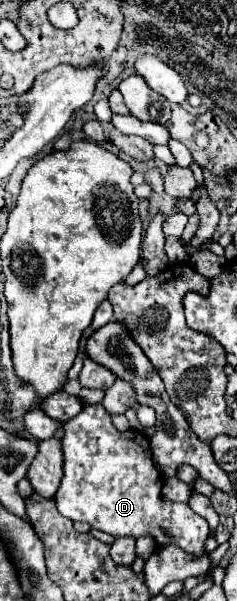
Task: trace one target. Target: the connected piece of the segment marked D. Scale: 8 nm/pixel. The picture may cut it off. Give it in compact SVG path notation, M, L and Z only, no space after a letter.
M87 404L73 420L63 424L63 480L55 494L57 510L71 520L87 522L91 528L107 532L111 536L151 536L159 546L177 546L189 554L205 554L205 540L209 534L207 522L197 516L185 502L171 502L161 496L161 472L157 472L151 452L149 438L145 432L119 432L111 424L111 414L103 404Z

